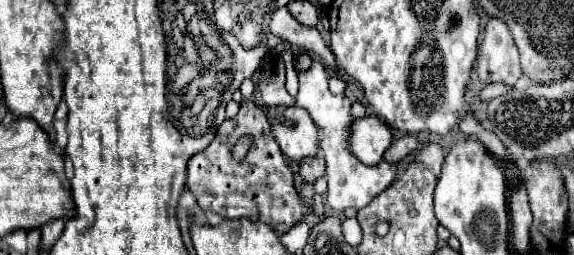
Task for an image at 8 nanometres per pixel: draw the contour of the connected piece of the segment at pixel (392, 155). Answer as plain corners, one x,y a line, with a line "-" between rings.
414,134
402,136
390,144
390,148
384,152
384,160
388,164
398,164
404,156
408,156
416,148
418,148
418,138

